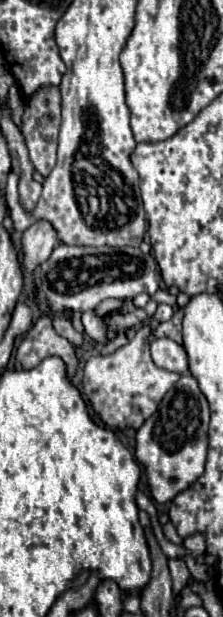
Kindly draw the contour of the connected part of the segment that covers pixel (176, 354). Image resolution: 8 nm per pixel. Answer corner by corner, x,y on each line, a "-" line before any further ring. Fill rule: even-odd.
154,338
152,340
152,360
158,368
184,374
188,370
186,350
170,338

